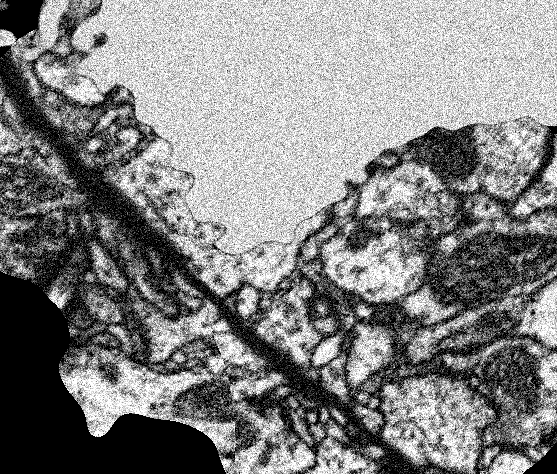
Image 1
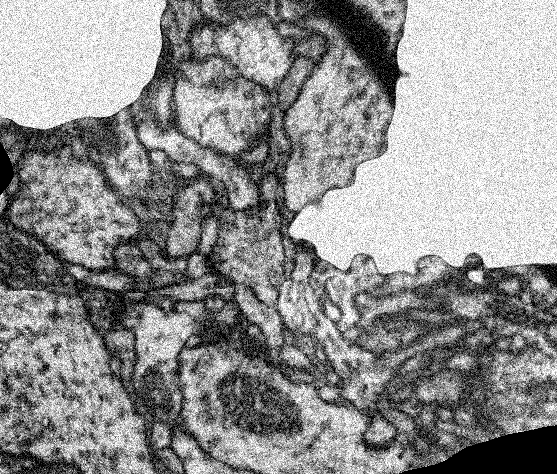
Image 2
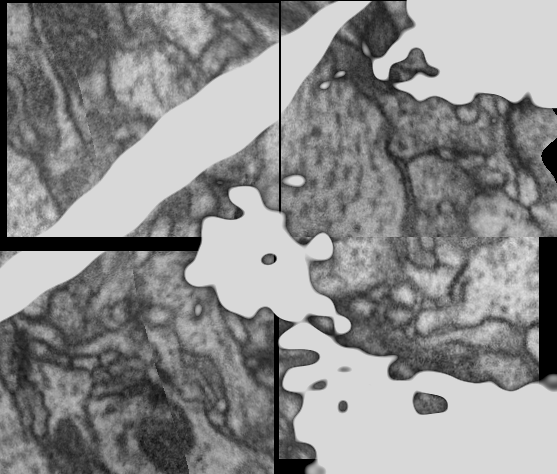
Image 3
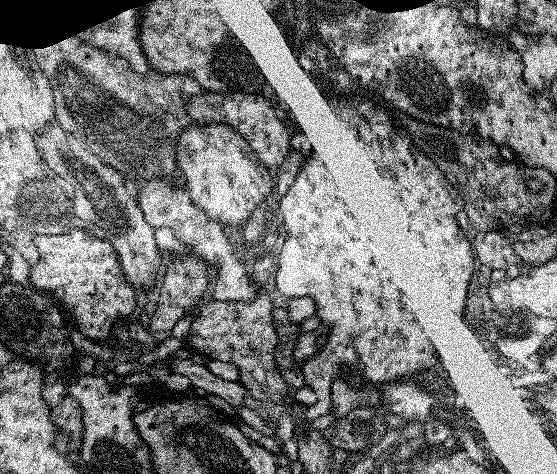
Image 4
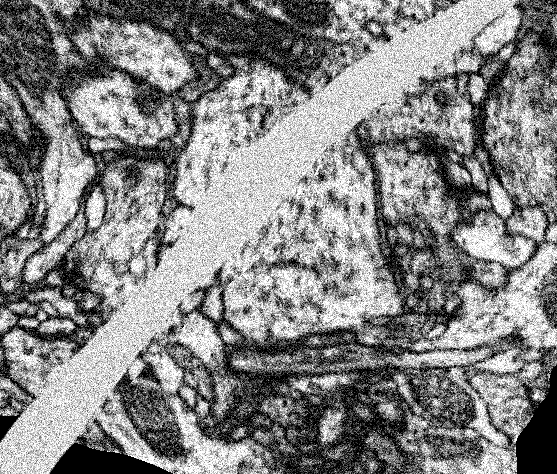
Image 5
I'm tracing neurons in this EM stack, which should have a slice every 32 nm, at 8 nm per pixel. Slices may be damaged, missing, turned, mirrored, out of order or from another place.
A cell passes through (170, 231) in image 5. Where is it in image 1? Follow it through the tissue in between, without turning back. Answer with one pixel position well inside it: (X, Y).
(247, 301)

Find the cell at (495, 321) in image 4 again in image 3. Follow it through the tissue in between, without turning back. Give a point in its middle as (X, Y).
(493, 222)

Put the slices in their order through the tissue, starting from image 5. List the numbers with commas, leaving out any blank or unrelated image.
5, 1, 3, 2, 4

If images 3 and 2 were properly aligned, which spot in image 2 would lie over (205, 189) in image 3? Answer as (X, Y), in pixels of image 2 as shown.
(238, 174)

